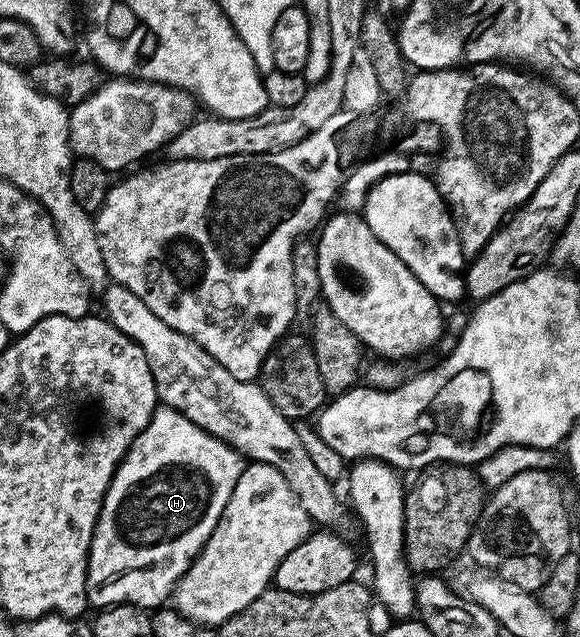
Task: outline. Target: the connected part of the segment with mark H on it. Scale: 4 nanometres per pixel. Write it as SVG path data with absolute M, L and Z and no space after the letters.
M159 406L154 409L148 426L130 444L130 449L124 454L124 458L118 463L118 469L114 471L112 482L108 486L105 498L102 499L102 509L98 515L98 521L94 527L94 537L90 543L90 557L88 558L88 570L86 571L86 598L91 609L105 610L113 604L135 604L137 608L157 610L171 599L174 586L178 579L192 566L192 562L200 554L200 550L208 542L212 530L220 522L220 514L224 514L224 506L228 506L228 498L236 486L244 467L244 457L235 448L230 448L223 440L217 440L212 434L200 430L184 414L180 414L174 408Z

